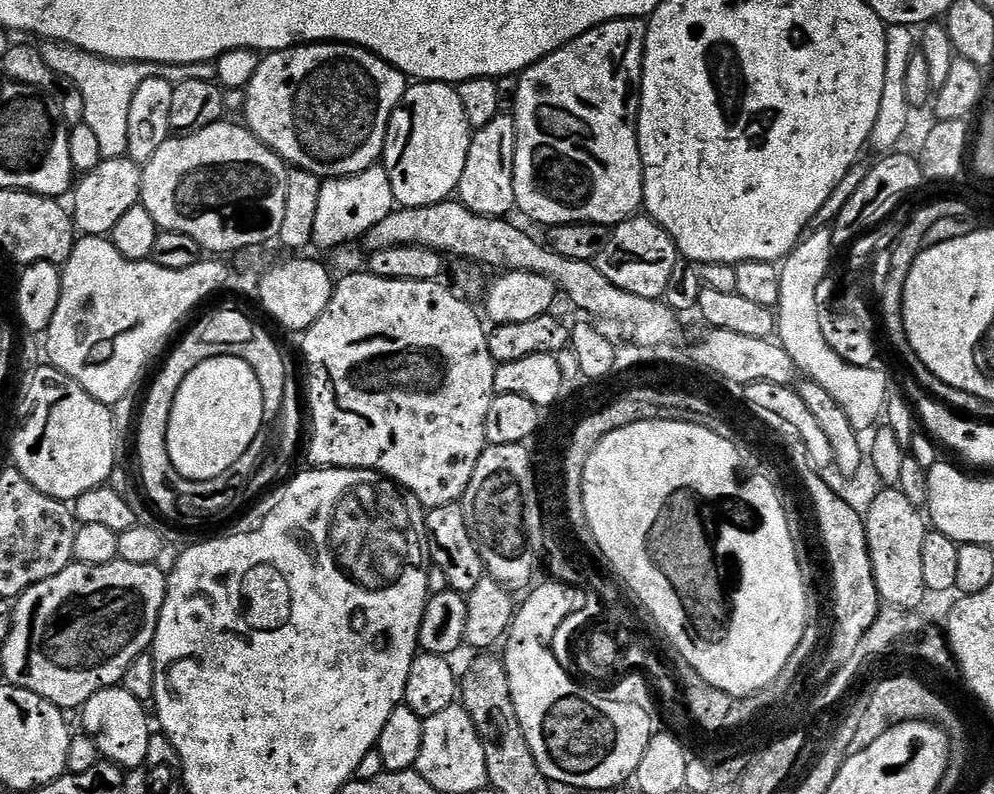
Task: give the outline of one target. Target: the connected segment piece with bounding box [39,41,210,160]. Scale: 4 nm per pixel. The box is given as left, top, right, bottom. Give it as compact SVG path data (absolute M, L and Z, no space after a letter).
M43 41L39 50L50 70L78 86L78 94L82 94L84 103L83 123L94 130L105 160L123 160L127 157L130 146L130 102L134 102L134 94L138 94L138 86L142 86L142 82L150 78L162 78L175 86L182 82L207 80L210 76L209 62L151 64L137 60L107 60L98 54L90 54L81 48L56 41Z

